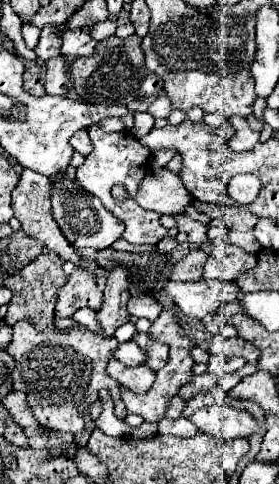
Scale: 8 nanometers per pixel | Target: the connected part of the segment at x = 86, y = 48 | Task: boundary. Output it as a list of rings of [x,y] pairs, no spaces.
[[[66,24],[54,26],[62,38],[62,56],[86,56],[94,52],[96,40],[90,38],[88,30],[70,30]]]

